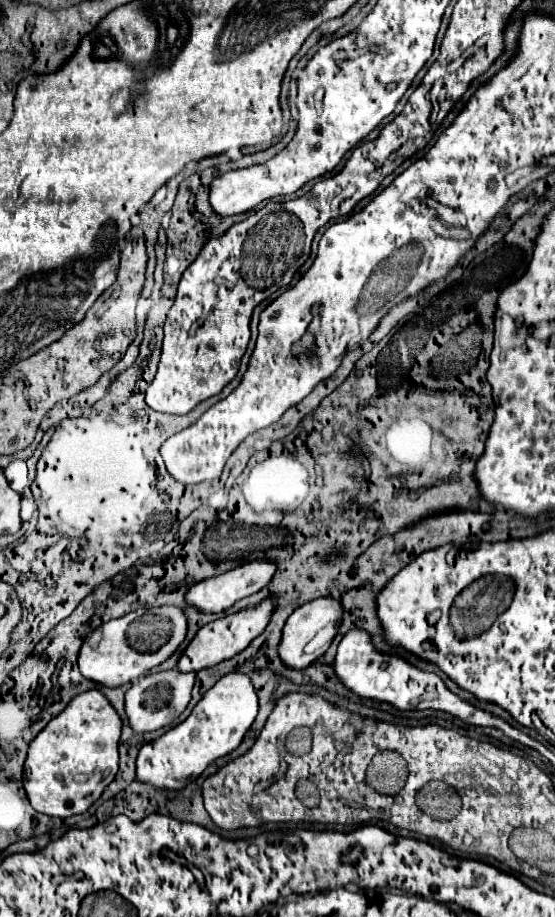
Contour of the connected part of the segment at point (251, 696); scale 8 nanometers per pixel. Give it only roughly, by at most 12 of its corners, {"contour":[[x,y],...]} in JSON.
{"contour":[[227,673],[139,749],[137,779],[185,787],[237,749],[259,699]]}

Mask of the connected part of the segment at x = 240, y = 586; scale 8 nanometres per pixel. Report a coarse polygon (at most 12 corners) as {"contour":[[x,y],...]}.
{"contour":[[275,561],[243,563],[195,583],[187,601],[223,613],[263,589]]}

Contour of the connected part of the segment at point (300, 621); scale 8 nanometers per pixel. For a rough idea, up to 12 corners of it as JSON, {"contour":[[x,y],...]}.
{"contour":[[333,597],[303,603],[285,623],[279,655],[305,669],[329,643],[307,651],[321,629],[337,633],[343,605]]}

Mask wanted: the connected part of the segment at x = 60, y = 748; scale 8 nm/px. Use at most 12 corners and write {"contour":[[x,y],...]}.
{"contour":[[99,689],[29,745],[31,807],[85,813],[117,775],[121,725]]}

